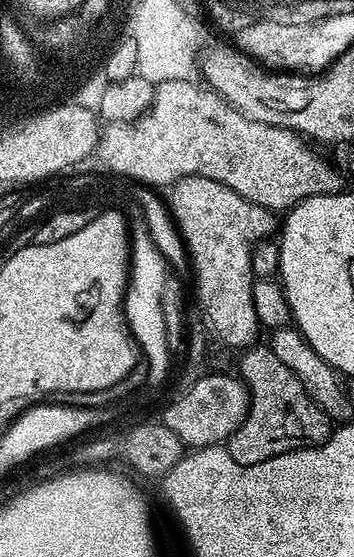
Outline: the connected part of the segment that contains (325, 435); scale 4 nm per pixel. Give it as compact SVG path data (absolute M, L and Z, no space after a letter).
M268 346L260 347L249 347L241 355L245 356L240 360L238 376L248 388L248 413L242 426L226 441L230 458L242 466L254 466L299 448L313 448L326 442L334 431L333 421L310 398L290 368Z

